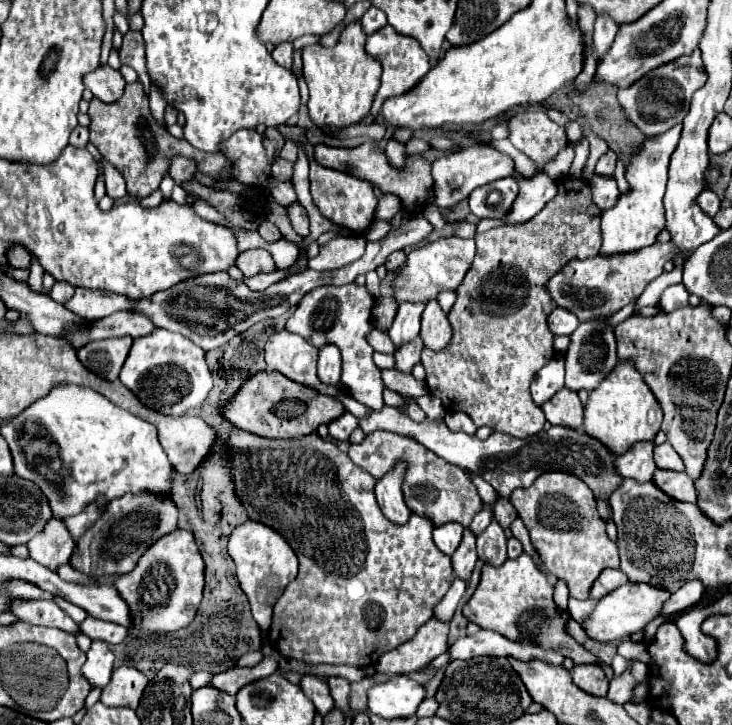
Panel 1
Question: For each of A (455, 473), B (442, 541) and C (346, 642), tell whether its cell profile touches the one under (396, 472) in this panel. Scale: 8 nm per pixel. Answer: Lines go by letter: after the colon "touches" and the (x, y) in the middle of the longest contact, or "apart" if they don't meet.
A: touches (402, 483)
B: apart
C: touches (383, 513)

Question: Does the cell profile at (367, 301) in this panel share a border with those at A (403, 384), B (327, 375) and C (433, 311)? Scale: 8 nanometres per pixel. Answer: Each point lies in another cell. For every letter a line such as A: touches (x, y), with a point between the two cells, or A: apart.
A: touches (381, 378)
B: touches (341, 358)
C: apart

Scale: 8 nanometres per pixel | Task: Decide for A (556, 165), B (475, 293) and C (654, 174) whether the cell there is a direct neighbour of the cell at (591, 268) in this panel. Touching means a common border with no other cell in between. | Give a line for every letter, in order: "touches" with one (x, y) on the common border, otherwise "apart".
A: apart
B: touches (561, 269)
C: touches (630, 251)

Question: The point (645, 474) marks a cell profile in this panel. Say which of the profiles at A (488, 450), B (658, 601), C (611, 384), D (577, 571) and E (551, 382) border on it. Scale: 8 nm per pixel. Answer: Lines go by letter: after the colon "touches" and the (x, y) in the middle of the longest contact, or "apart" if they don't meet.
A: touches (616, 471)
B: apart
C: touches (633, 444)
D: apart
E: apart

